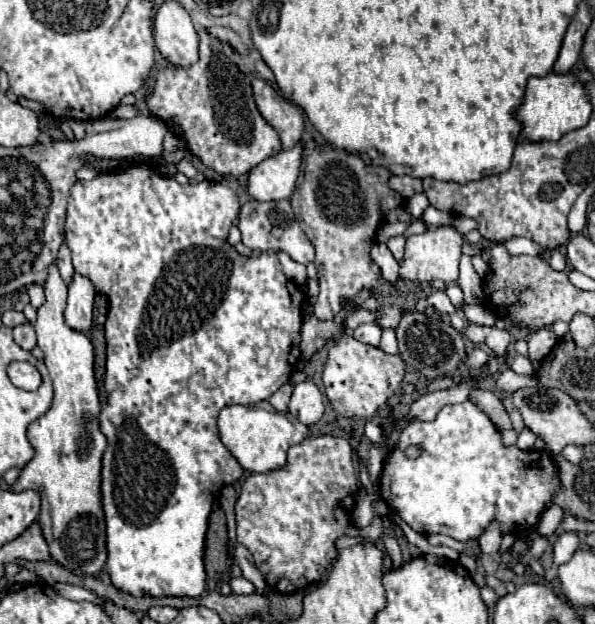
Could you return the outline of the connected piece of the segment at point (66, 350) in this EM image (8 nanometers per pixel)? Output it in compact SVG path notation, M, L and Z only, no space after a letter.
M50 267L50 275L44 285L44 291L46 291L46 303L37 310L34 329L38 337L38 347L44 351L44 363L54 385L54 401L52 407L28 427L28 441L34 447L36 455L20 471L22 479L18 479L18 491L34 489L40 493L42 511L38 521L42 525L42 521L48 521L48 515L52 519L52 535L44 535L50 539L48 545L52 559L62 567L66 567L68 571L98 575L106 563L106 533L104 533L106 525L104 525L104 513L100 503L100 459L106 449L106 437L100 433L98 427L100 401L94 381L94 353L90 339L78 331L72 331L64 323L66 283L62 281L56 267Z

